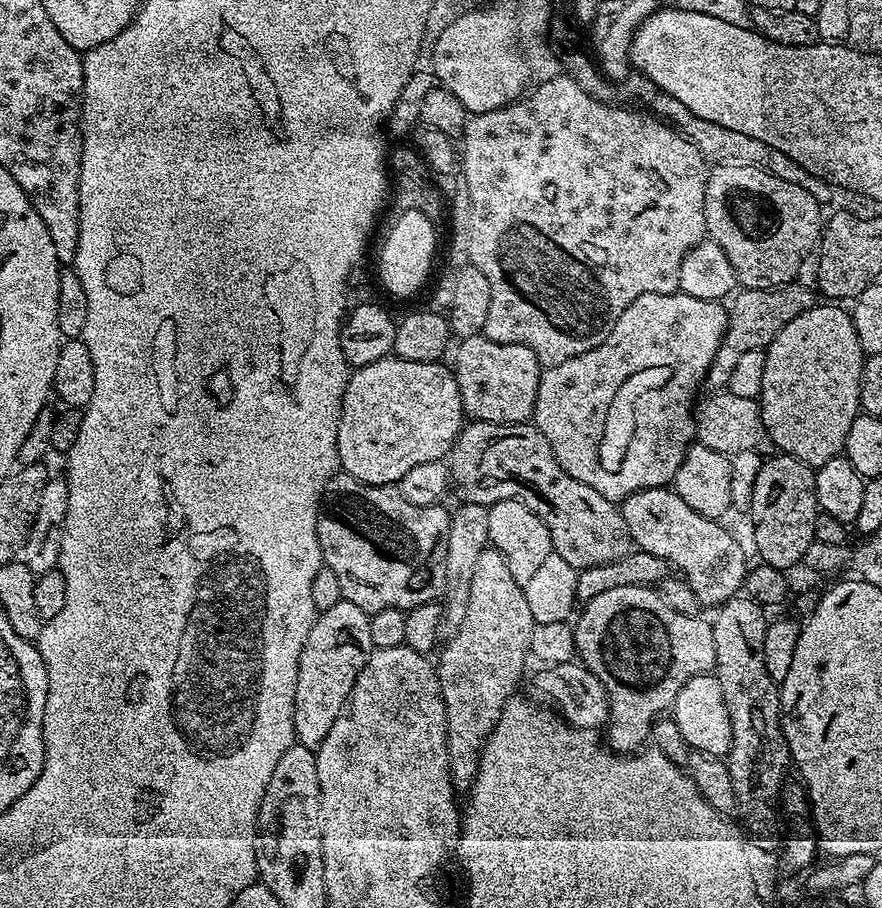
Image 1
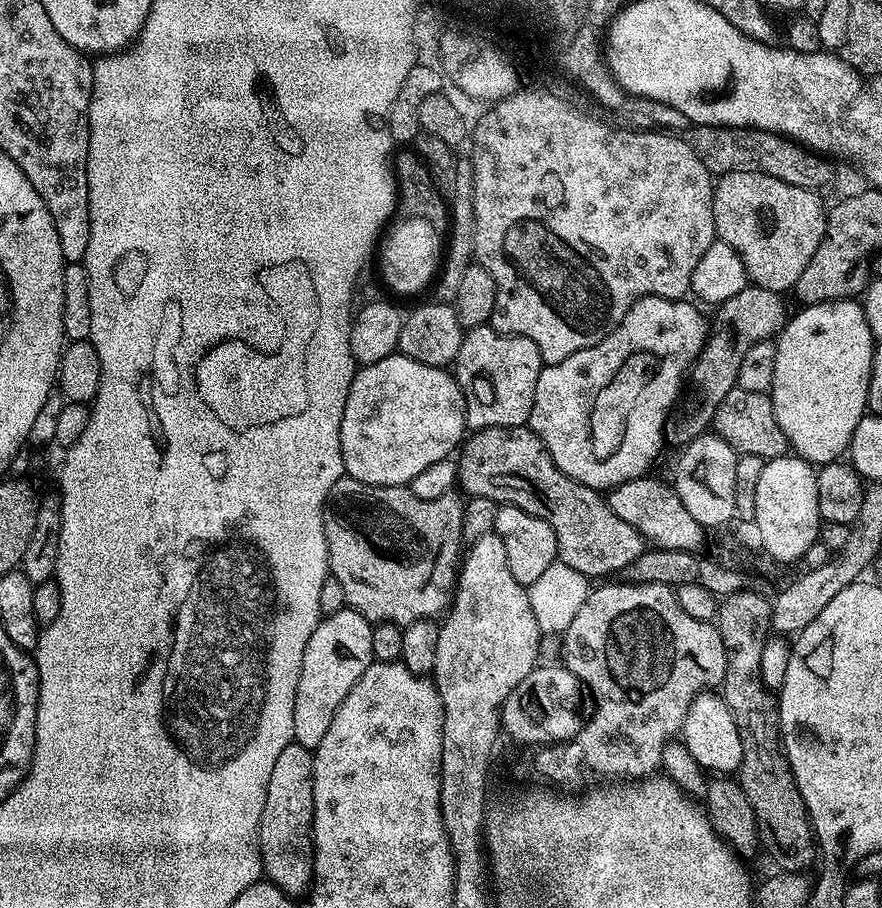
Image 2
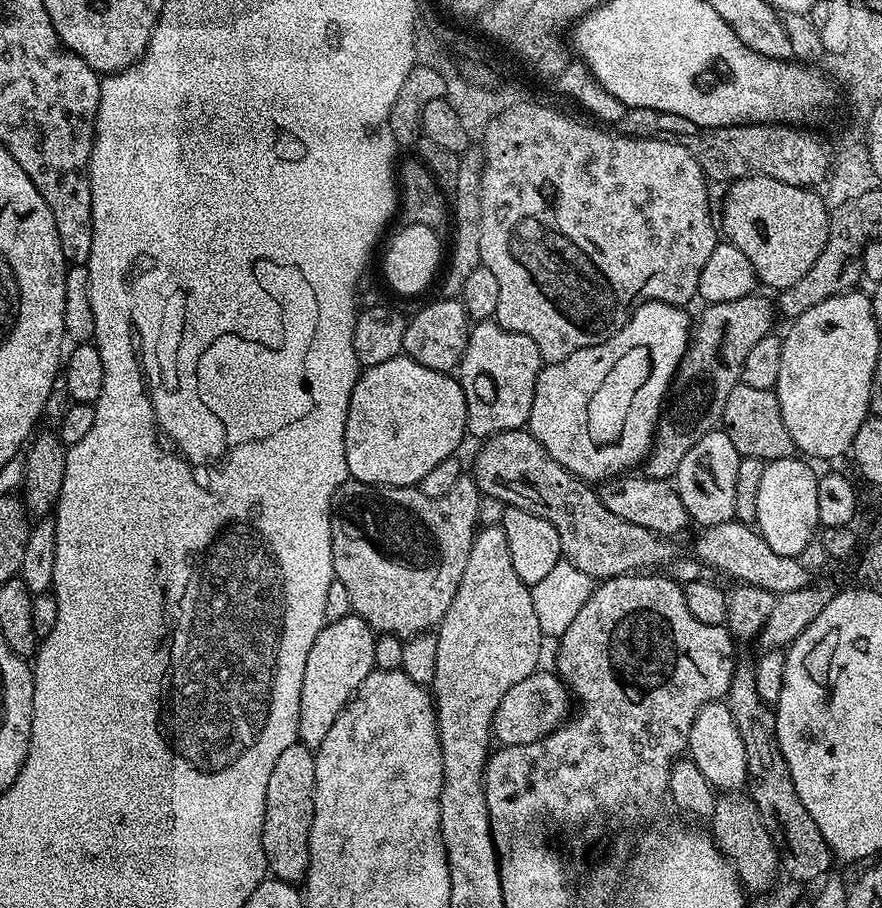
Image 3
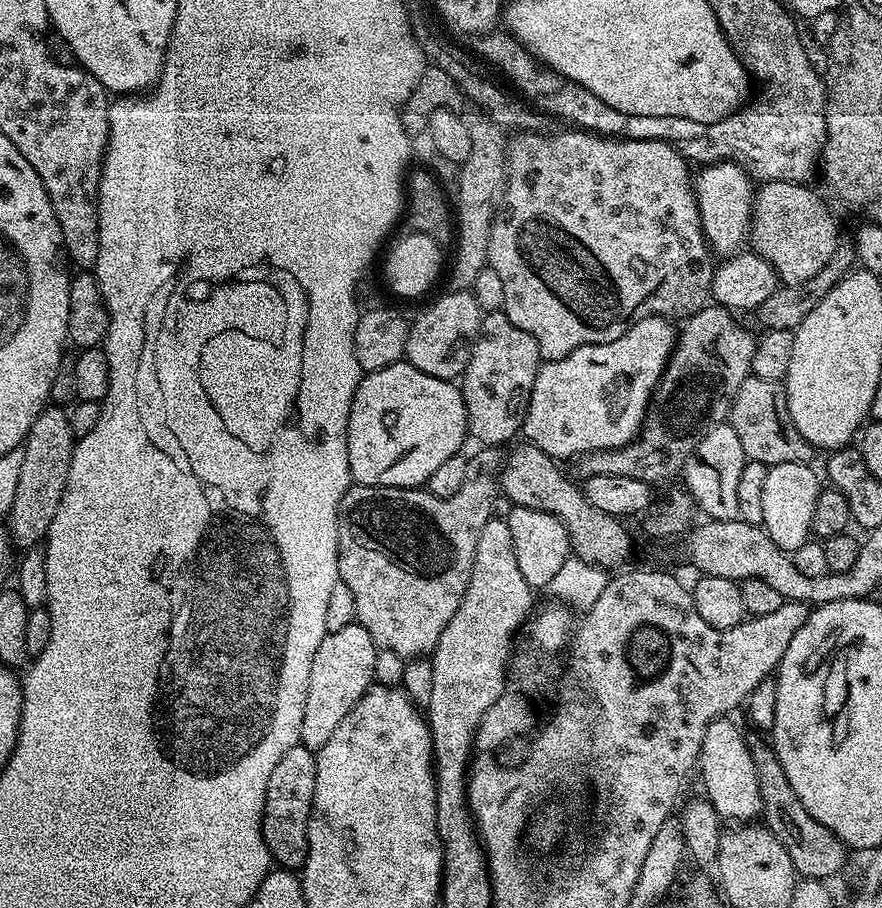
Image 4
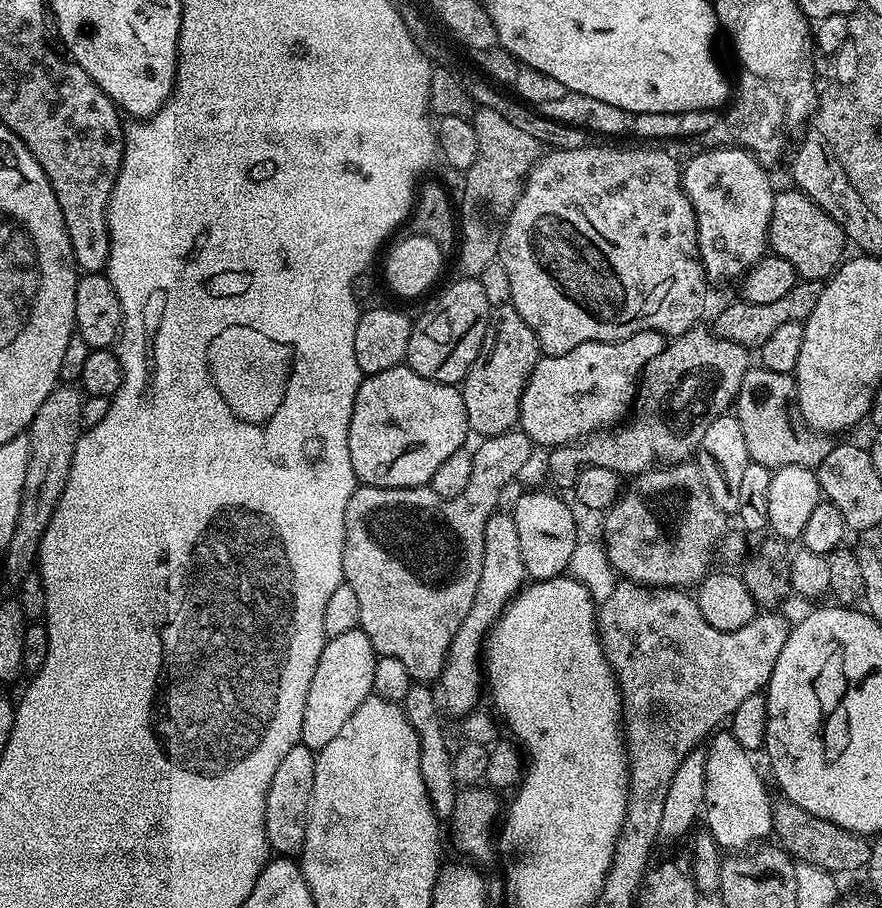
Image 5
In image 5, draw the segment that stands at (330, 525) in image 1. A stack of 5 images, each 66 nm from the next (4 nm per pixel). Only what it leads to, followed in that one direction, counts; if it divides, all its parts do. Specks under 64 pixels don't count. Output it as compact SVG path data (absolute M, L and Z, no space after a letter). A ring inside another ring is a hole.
M513 430L503 432L497 436L490 436L479 441L480 445L472 452L474 467L470 469L470 483L466 490L458 494L458 498L438 498L430 486L423 488L369 488L358 486L353 491L346 505L344 515L344 549L342 550L342 570L344 571L344 583L354 590L354 595L358 597L360 608L360 626L366 638L370 638L370 646L374 646L377 657L398 658L406 666L406 670L413 681L416 682L436 682L439 681L444 663L450 650L450 642L454 634L458 632L458 626L462 626L462 618L470 614L470 606L474 602L474 594L478 590L478 578L482 578L482 550L484 549L484 539L486 538L486 522L497 511L498 498L501 494L502 486L520 476L519 472L528 464L528 455L534 451L532 439L526 433Z

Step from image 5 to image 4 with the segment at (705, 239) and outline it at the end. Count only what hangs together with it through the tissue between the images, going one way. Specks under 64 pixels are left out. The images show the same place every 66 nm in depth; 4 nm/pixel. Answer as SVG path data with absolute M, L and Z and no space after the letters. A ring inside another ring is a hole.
M730 161L705 164L695 173L694 191L709 249L713 253L721 252L719 255L724 258L741 251L748 240L748 229L752 226L753 178Z

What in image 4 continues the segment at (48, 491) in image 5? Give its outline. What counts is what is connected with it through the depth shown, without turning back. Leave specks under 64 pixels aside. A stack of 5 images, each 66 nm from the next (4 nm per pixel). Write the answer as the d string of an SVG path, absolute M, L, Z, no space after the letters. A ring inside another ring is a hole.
M60 406L45 407L28 431L22 446L22 467L17 476L16 492L10 498L8 515L8 534L17 549L28 551L47 537L54 515L61 504L62 494L65 493L66 482L69 481L75 441L67 411Z

